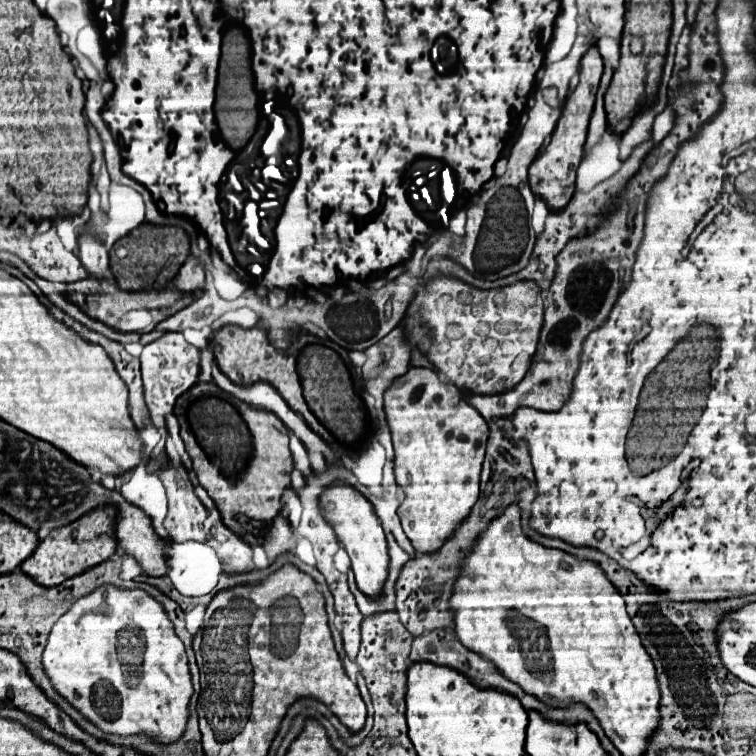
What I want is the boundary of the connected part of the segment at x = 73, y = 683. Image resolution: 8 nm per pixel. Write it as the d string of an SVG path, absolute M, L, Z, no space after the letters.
M97 588L97 592L91 592L89 596L83 596L81 600L77 600L71 610L67 614L63 614L57 624L53 626L45 652L43 652L43 668L45 674L49 676L55 692L59 696L63 696L73 708L77 708L89 722L93 722L99 730L107 732L107 734L117 734L117 736L135 736L135 734L143 734L145 738L157 742L157 744L173 744L177 742L187 726L187 718L189 718L189 702L193 696L193 686L191 686L191 674L189 674L189 666L187 666L187 654L185 654L185 646L183 642L177 638L171 620L167 618L163 606L151 598L147 592L143 590L121 590L121 588Z

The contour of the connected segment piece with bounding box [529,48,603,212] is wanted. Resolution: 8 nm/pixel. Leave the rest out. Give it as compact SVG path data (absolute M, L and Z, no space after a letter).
M591 48L581 60L579 84L577 84L575 92L571 92L569 100L565 102L561 120L557 122L557 128L553 132L551 142L547 144L545 152L539 154L537 160L529 168L531 192L537 198L541 198L551 212L563 210L569 204L569 200L575 192L575 172L577 172L577 168L581 164L581 158L583 158L587 126L589 126L589 118L591 118L593 106L595 106L595 94L597 94L597 88L599 88L599 82L601 82L601 74L603 74L603 62L601 62L599 50Z

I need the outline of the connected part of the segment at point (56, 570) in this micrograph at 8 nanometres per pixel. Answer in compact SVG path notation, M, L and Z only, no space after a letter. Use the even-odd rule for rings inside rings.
M97 508L73 524L49 532L49 536L39 542L35 552L19 568L23 574L29 574L29 578L33 578L33 582L39 586L51 588L59 586L67 578L85 572L87 568L105 562L115 550L117 542L113 542L113 508Z

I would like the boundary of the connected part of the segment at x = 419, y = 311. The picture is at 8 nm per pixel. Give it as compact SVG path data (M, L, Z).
M439 276L427 286L421 284L407 314L403 328L407 330L409 344L421 348L435 368L443 372L459 390L467 394L501 394L515 384L519 384L529 370L533 352L537 348L537 332L541 332L543 316L543 296L533 288L533 284L517 282L501 290L477 290L463 284L457 278Z

